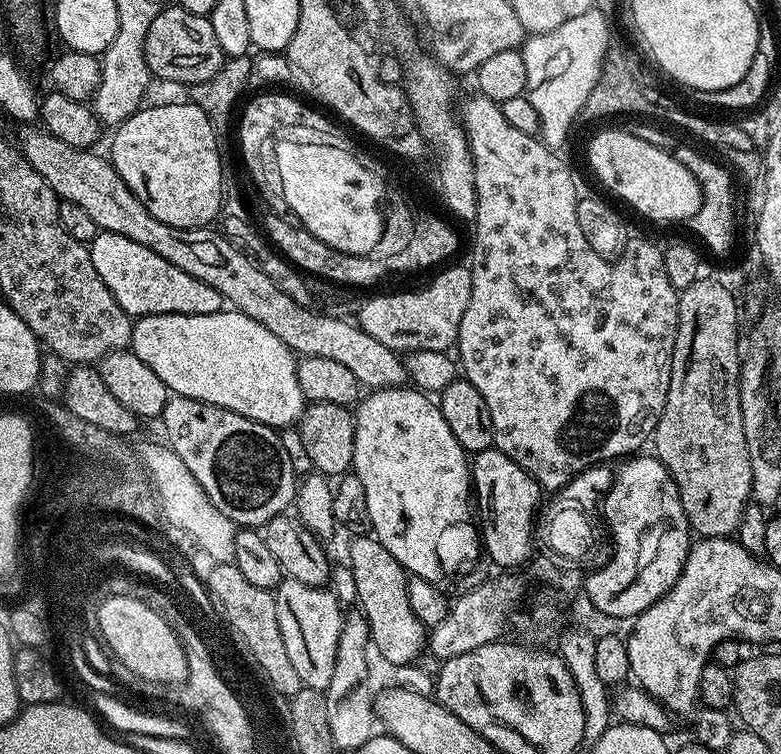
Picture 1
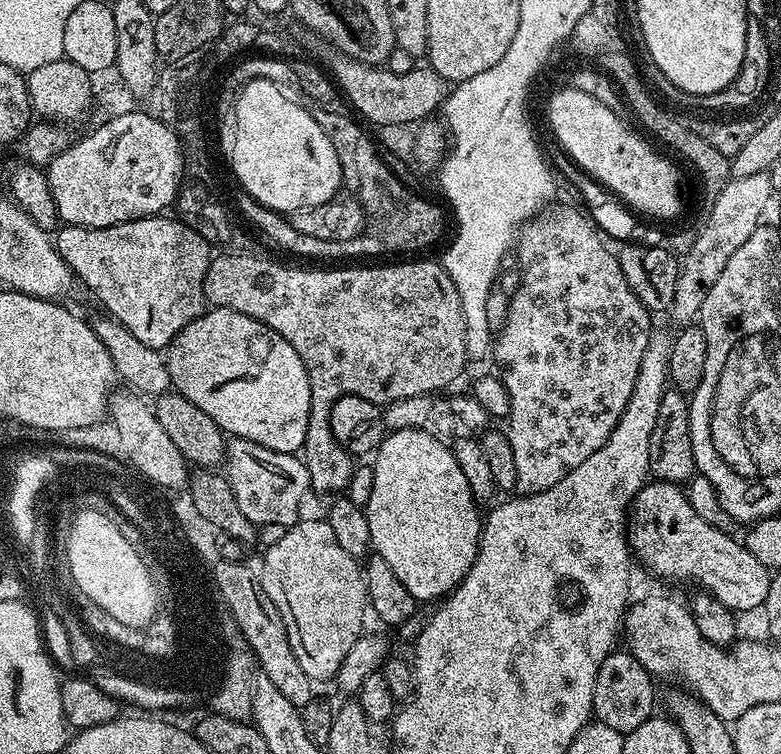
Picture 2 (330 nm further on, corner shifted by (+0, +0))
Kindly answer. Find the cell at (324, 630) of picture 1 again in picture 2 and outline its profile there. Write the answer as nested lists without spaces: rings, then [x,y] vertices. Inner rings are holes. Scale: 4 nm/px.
[[[304,518],[286,528],[283,537],[274,546],[267,548],[263,555],[264,569],[259,569],[258,572],[260,584],[266,590],[270,602],[278,606],[278,614],[282,614],[282,622],[294,650],[294,658],[298,658],[298,666],[302,666],[302,670],[306,670],[314,682],[331,681],[351,646],[366,628],[364,611],[367,613],[370,608],[368,587],[364,584],[364,573],[357,557],[338,546],[338,538],[334,538],[334,530],[330,530],[328,521],[324,518]]]

